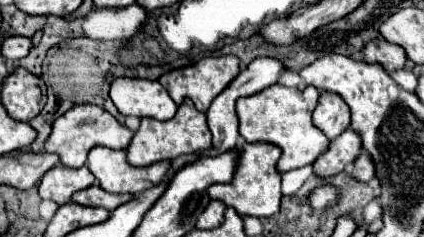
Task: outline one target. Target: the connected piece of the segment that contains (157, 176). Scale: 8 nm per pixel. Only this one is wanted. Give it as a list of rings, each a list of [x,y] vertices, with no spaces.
[[[93,147],[89,151],[87,167],[97,177],[101,189],[109,193],[143,193],[165,181],[171,161],[159,161],[149,167],[131,167],[125,149]]]

